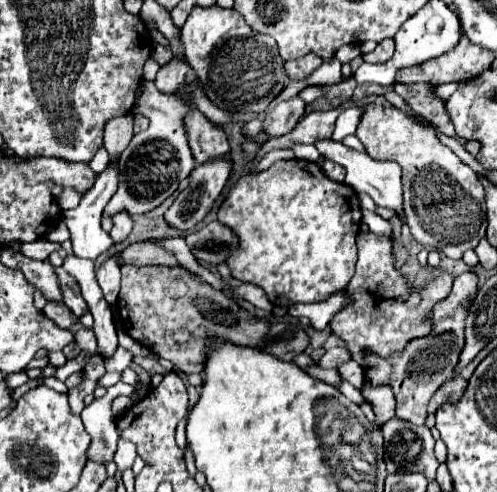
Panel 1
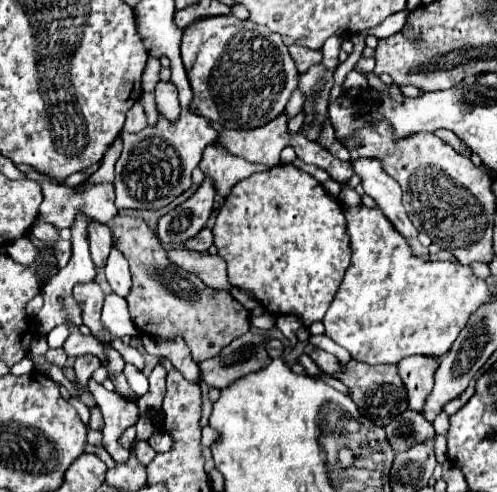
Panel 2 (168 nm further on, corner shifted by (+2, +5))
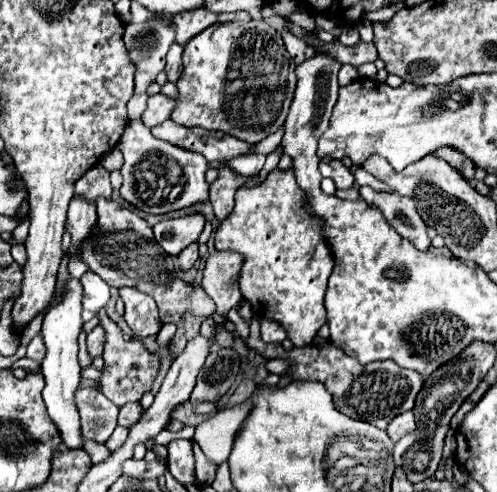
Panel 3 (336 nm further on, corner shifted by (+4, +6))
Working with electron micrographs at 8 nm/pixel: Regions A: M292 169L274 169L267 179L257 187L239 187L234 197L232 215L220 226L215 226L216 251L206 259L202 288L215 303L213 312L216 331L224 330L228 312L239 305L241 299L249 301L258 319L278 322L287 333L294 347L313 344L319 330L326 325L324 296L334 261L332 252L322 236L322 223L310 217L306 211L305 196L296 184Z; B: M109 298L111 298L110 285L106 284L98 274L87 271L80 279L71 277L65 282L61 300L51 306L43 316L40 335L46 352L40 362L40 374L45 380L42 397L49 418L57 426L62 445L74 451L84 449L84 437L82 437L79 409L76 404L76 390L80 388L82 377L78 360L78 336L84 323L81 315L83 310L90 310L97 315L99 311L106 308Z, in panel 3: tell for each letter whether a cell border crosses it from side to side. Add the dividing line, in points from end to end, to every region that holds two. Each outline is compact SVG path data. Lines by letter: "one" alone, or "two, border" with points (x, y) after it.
A: two, border (216, 251), (231, 249), (238, 251), (244, 258), (238, 277), (238, 286), (242, 298)
B: two, border (80, 279), (82, 287), (81, 306), (84, 309)

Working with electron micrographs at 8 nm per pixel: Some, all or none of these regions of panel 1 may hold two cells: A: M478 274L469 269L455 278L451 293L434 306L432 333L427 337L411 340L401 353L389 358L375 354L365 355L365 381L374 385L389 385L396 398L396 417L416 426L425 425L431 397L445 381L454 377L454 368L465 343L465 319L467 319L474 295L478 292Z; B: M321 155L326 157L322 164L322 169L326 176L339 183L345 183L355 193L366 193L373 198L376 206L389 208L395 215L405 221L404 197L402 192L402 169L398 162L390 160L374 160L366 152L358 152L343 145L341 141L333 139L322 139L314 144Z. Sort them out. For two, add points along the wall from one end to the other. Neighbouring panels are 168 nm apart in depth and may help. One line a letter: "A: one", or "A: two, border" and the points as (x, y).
A: one
B: two, border (326, 159), (328, 158), (338, 163), (345, 170), (344, 182)

